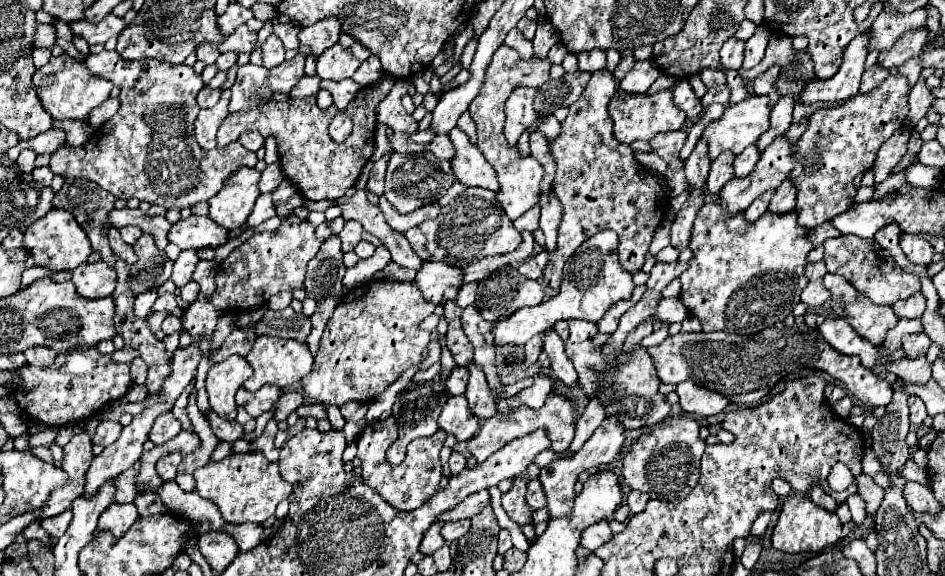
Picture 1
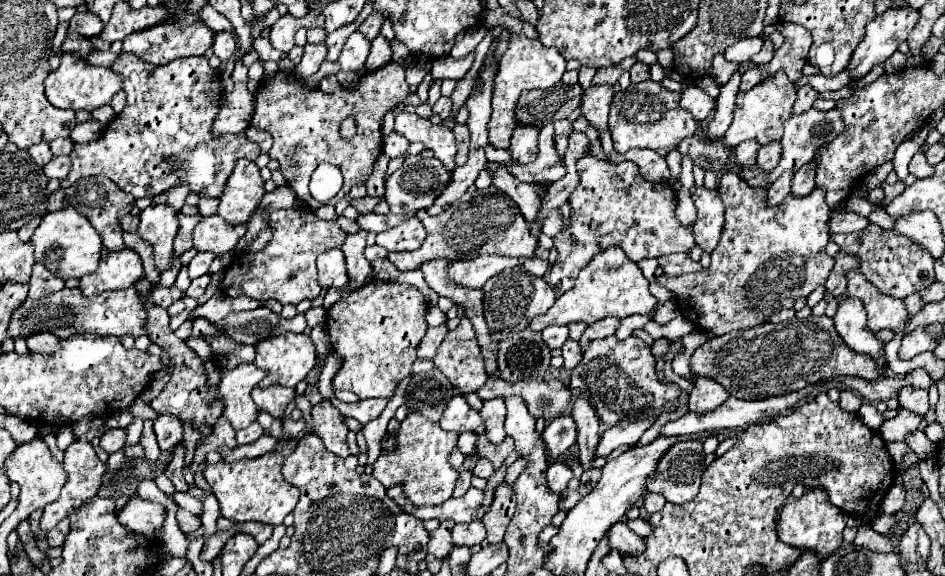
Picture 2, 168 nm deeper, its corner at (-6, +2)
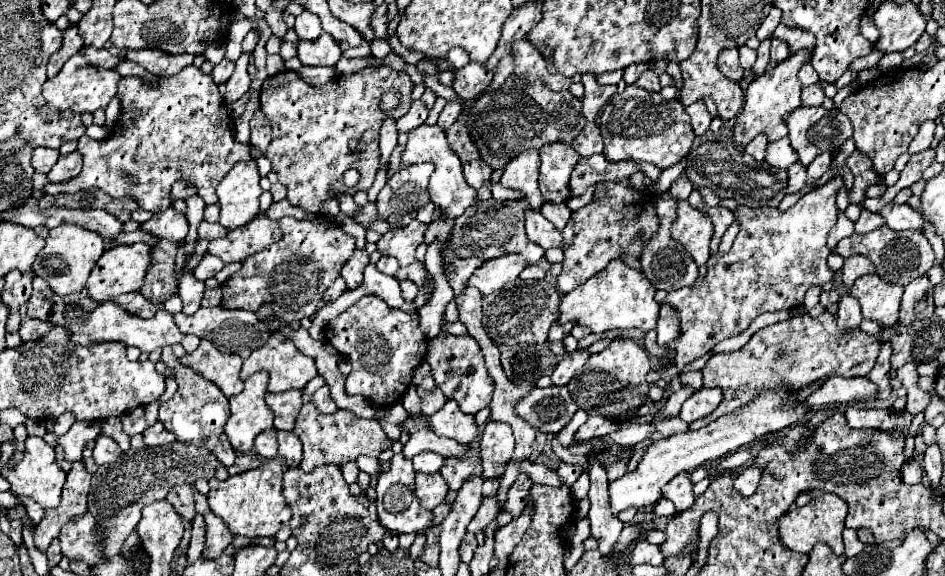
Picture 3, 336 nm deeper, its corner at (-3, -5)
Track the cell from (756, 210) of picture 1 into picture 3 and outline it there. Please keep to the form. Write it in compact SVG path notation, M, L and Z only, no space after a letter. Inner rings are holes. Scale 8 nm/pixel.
M793 165L787 169L789 173L789 185L787 185L787 193L797 193L805 187L805 167L803 165Z

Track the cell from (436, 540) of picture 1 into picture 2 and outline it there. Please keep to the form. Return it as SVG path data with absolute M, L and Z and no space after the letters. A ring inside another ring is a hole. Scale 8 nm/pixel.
M444 520L444 522L440 522L440 526L438 526L434 532L430 532L428 552L430 552L432 556L436 556L438 560L442 560L442 558L452 550L452 546L454 546L454 544L452 544L452 538L450 538L452 526L454 526L454 522Z

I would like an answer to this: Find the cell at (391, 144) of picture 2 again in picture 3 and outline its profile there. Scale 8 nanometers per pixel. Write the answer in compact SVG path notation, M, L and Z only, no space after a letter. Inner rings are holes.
M413 101L411 109L409 109L403 117L397 119L397 131L399 131L399 133L405 133L405 131L409 131L411 127L423 125L425 119L427 119L427 113L429 113L429 111L425 109L425 105L423 105L421 101Z

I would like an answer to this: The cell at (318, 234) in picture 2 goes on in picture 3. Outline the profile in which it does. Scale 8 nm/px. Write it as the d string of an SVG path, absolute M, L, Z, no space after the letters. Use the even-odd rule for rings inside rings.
M307 215L297 221L283 217L277 221L283 237L249 257L243 267L223 285L223 307L255 311L263 303L271 303L275 315L283 323L313 317L323 305L323 291L335 281L345 261L353 255L355 237L347 235L325 215Z

